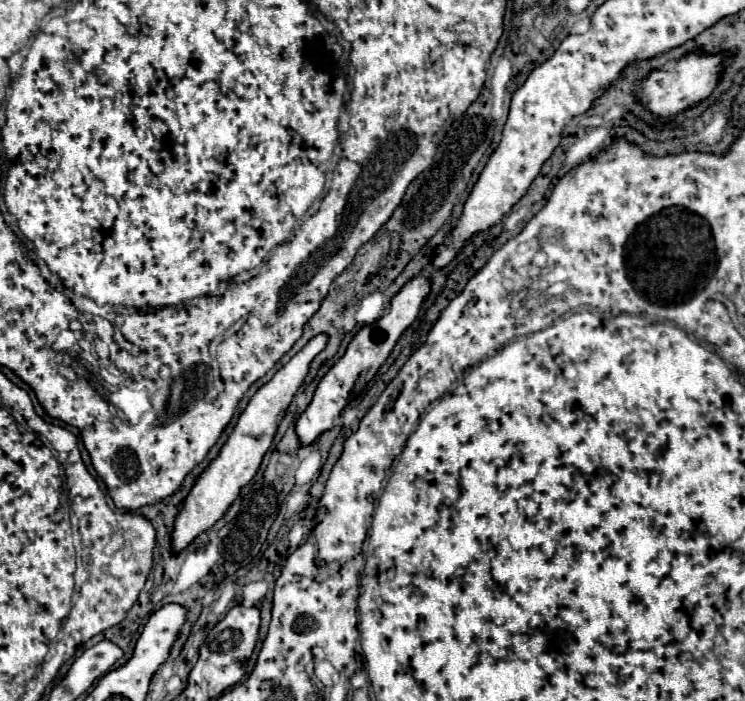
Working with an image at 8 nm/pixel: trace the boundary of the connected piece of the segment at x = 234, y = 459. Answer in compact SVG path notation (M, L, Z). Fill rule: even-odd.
M318 334L314 336L298 354L294 354L290 358L288 364L284 364L274 376L272 380L268 380L248 402L248 406L244 408L244 412L238 418L238 424L234 426L234 432L228 436L226 444L222 446L218 458L200 474L200 478L196 480L192 492L188 494L184 508L180 510L178 518L176 518L176 526L174 526L174 534L172 534L172 548L174 552L180 552L182 548L186 548L200 532L206 532L212 524L216 524L216 520L222 518L222 514L228 510L228 506L238 498L240 490L254 478L254 474L260 468L262 456L268 452L268 448L272 446L276 428L280 424L280 420L284 418L286 408L290 406L294 394L298 392L298 388L302 386L310 362L326 348L328 344L328 334Z

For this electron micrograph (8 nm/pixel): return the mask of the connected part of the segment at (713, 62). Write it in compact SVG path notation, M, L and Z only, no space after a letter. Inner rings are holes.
M688 54L676 62L676 68L672 72L668 72L668 70L650 72L650 76L646 80L642 80L642 94L638 96L638 100L642 104L648 104L648 110L652 114L656 114L660 118L670 118L712 94L712 90L718 84L718 74L722 70L722 62L724 62L724 54L718 54L718 56Z

